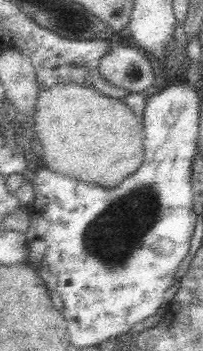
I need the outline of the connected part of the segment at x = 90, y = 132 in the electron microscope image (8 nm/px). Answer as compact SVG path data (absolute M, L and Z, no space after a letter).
M71 81L40 90L35 109L33 129L51 171L109 189L139 169L145 150L144 129L136 111L122 100Z

